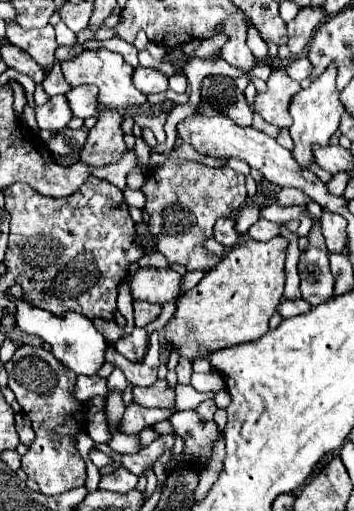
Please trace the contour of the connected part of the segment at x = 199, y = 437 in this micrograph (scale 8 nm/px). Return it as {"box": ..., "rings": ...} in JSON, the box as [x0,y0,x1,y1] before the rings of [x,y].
{"box":[168,410,218,468],"rings":[[[194,410],[174,412],[168,420],[176,428],[176,432],[186,440],[184,454],[194,456],[198,466],[204,468],[212,450],[212,442],[218,438],[216,422],[200,420]]]}

